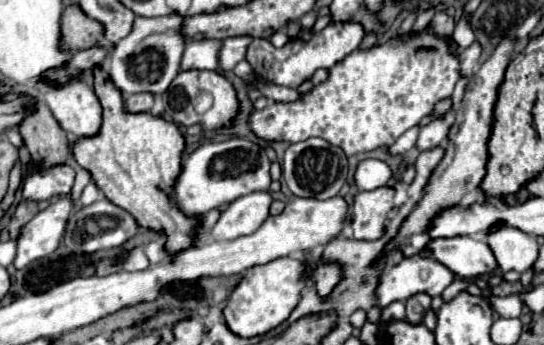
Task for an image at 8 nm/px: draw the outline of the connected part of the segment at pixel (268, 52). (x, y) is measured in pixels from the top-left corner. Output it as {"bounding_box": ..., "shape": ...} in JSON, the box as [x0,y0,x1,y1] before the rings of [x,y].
{"bounding_box":[247,21,363,89],"shape":[[[347,21],[347,23],[333,23],[333,25],[327,25],[321,33],[313,33],[311,41],[309,43],[303,43],[299,39],[291,39],[285,47],[277,49],[273,47],[267,39],[253,39],[249,49],[247,49],[247,61],[251,63],[253,67],[253,73],[263,79],[263,81],[269,81],[269,83],[275,83],[275,85],[285,85],[285,87],[291,87],[291,89],[297,89],[301,83],[305,83],[307,79],[311,79],[311,75],[319,69],[319,67],[333,67],[335,63],[343,61],[349,53],[353,53],[361,39],[363,39],[363,27],[353,23],[353,21]]]}

